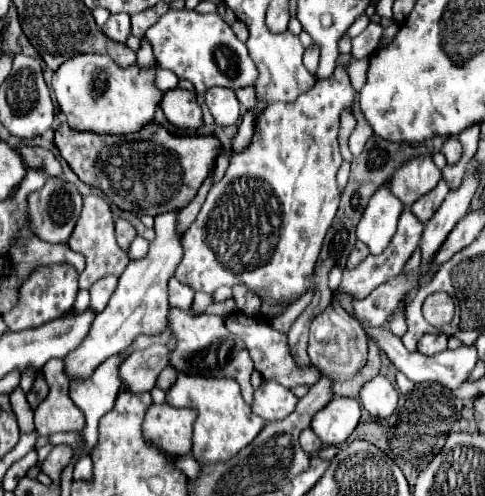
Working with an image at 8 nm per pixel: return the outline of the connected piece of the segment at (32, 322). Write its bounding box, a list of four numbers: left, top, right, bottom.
[4,263,78,331]

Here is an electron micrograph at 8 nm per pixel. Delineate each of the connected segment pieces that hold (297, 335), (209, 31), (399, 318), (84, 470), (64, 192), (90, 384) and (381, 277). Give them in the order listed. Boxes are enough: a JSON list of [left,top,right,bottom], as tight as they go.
[[288,135,446,365],[146,11,258,93],[390,305,406,337],[73,455,92,480],[28,177,82,243],[70,355,122,453],[338,207,424,299]]

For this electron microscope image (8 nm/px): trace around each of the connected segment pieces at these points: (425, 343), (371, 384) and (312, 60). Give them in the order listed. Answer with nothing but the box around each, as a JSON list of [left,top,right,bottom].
[[418,333,448,357],[360,375,398,419],[304,45,320,75]]

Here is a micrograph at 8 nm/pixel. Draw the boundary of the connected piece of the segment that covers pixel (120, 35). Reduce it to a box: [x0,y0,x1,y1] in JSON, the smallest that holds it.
[102,13,130,43]

